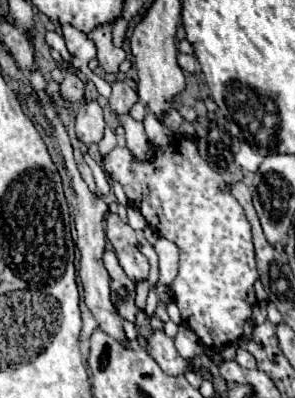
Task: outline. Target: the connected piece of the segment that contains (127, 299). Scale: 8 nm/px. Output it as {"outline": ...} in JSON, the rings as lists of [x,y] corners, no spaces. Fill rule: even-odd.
{"outline":[[[113,250],[103,254],[103,264],[111,276],[111,302],[123,320],[135,322],[135,314],[139,308],[135,306],[135,282],[127,278]]]}

